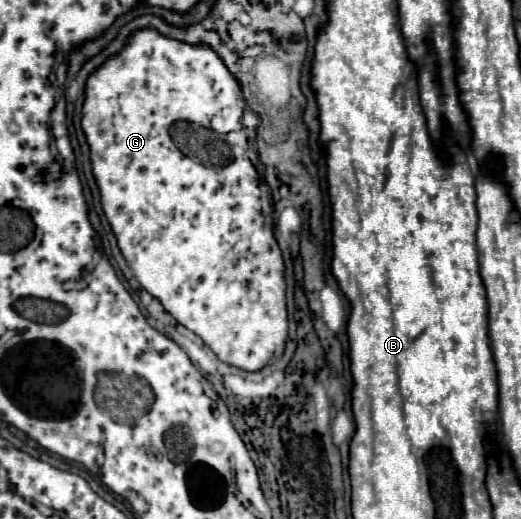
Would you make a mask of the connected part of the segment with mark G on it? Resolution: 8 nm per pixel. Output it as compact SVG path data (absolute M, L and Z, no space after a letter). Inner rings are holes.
M142 27L142 29L136 29L128 39L126 39L126 45L122 51L118 51L116 55L108 57L102 65L98 65L88 81L86 81L86 89L84 89L84 105L82 105L82 129L86 133L86 141L88 141L88 147L90 147L90 161L92 161L92 175L96 179L96 185L100 189L100 203L104 205L104 215L116 235L116 241L118 241L118 247L128 263L128 267L134 271L134 277L140 281L140 285L152 295L156 297L162 307L180 323L184 325L186 329L190 329L192 333L196 333L214 353L220 361L228 363L228 365L234 365L238 369L244 369L244 371L260 371L268 361L272 361L274 355L282 355L284 353L284 347L286 347L286 339L288 339L288 311L286 311L286 287L284 287L284 259L282 259L282 251L278 247L278 241L274 237L274 203L272 203L272 195L270 189L268 189L267 183L264 183L260 179L260 173L256 171L256 167L252 165L256 157L256 125L246 125L244 123L244 97L242 97L242 89L240 89L240 83L238 79L228 71L228 67L224 65L222 57L206 43L198 43L198 45L190 45L190 43L184 43L184 41L178 41L178 39L170 39L170 37L164 37L160 35L158 31L154 31L152 27Z

